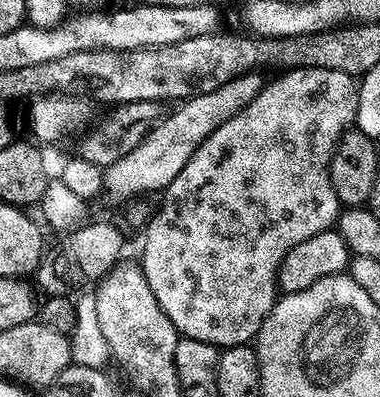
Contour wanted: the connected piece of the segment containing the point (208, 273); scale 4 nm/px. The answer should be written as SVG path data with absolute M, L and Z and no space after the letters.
M328 68L288 70L271 78L274 79L271 82L269 79L263 85L262 91L256 96L256 100L252 100L252 104L248 104L240 113L232 116L232 120L220 124L220 128L216 128L216 132L212 132L212 136L208 136L208 140L204 140L200 148L196 148L192 160L188 160L188 164L180 168L180 176L176 176L176 180L172 180L172 184L165 187L161 195L162 207L153 211L152 217L144 226L146 239L142 242L140 265L148 280L148 286L152 288L160 306L164 308L168 320L172 320L181 337L204 340L219 348L244 346L257 339L260 328L270 315L279 293L278 269L284 256L288 256L288 252L292 252L296 244L304 244L304 240L331 229L337 223L340 213L340 203L330 179L330 158L338 147L342 133L351 129L358 117L358 82L349 74Z

